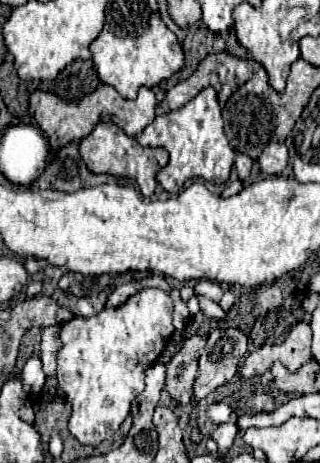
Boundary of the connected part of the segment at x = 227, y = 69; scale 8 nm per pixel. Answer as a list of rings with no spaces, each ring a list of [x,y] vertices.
[[[226,51],[212,53],[212,55],[208,55],[208,57],[204,57],[204,59],[200,61],[200,65],[196,67],[196,71],[194,71],[186,81],[180,81],[178,85],[174,85],[172,89],[166,91],[166,97],[164,97],[164,101],[160,103],[160,107],[162,107],[162,111],[166,111],[166,113],[168,113],[168,111],[174,111],[174,109],[182,107],[186,101],[194,99],[204,87],[214,87],[216,93],[218,93],[220,105],[224,105],[224,103],[228,101],[228,97],[230,97],[240,85],[244,85],[258,69],[260,69],[260,63],[254,61],[254,59],[240,59],[240,57],[234,57],[234,55],[226,53]]]

